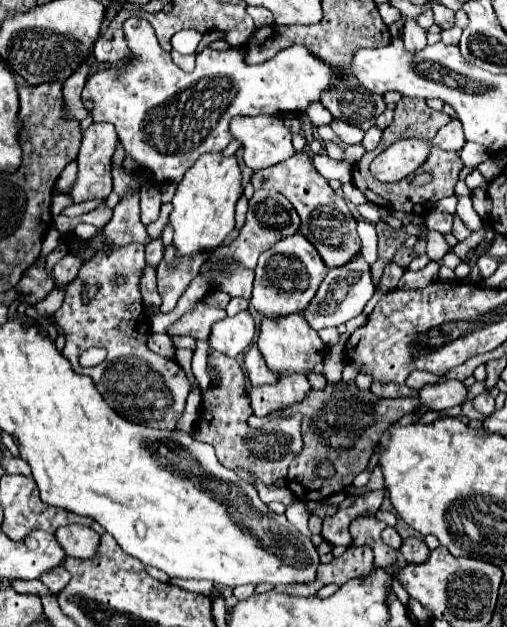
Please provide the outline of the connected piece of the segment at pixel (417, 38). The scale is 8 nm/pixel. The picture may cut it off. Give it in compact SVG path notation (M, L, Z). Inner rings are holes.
M405 19L405 23L403 23L403 43L405 43L407 51L423 49L427 45L425 35L427 33L423 31L423 27L417 25L415 19Z

